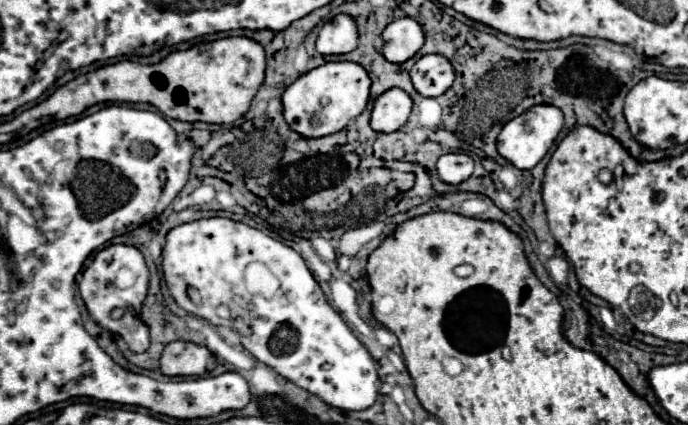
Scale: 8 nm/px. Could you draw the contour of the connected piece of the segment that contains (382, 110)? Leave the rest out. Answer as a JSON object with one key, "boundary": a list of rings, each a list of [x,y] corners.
{"boundary":[[[388,89],[386,93],[382,93],[372,109],[372,117],[370,117],[370,127],[376,133],[392,133],[398,131],[412,109],[412,99],[400,91],[400,89]]]}

